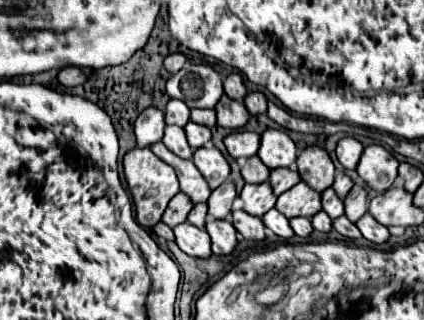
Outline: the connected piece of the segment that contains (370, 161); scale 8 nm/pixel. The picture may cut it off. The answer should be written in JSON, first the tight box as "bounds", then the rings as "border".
{"bounds":[357,145,399,193],"border":[[[369,145],[361,155],[357,173],[373,191],[383,193],[393,185],[397,177],[397,167],[399,161],[391,151],[381,145]]]}

